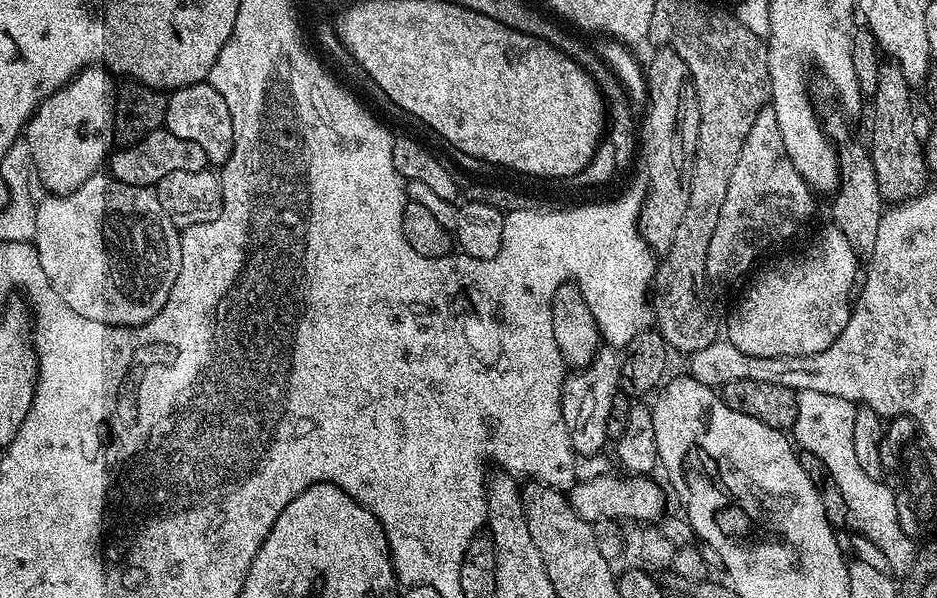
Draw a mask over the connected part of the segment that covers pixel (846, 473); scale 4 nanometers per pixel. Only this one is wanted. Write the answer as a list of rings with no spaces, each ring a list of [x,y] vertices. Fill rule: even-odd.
[[[818,390],[796,393],[796,405],[798,414],[790,429],[795,443],[803,451],[818,454],[818,458],[822,458],[822,466],[826,466],[828,479],[834,481],[838,490],[848,493],[844,501],[851,527],[886,554],[893,573],[907,573],[916,559],[918,548],[898,522],[896,493],[883,479],[870,478],[870,474],[858,466],[858,457],[854,454],[854,414],[857,405],[846,398],[834,398],[834,394],[818,394]],[[856,484],[864,484],[864,496],[852,496]]]

